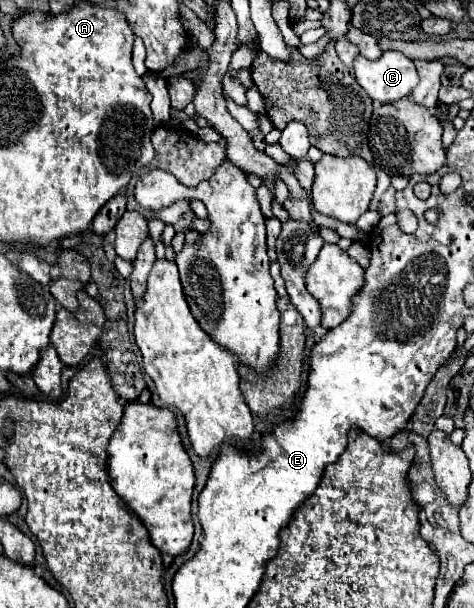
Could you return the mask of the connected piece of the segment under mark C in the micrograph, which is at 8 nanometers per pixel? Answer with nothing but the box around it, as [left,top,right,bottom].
[353,52,419,102]

